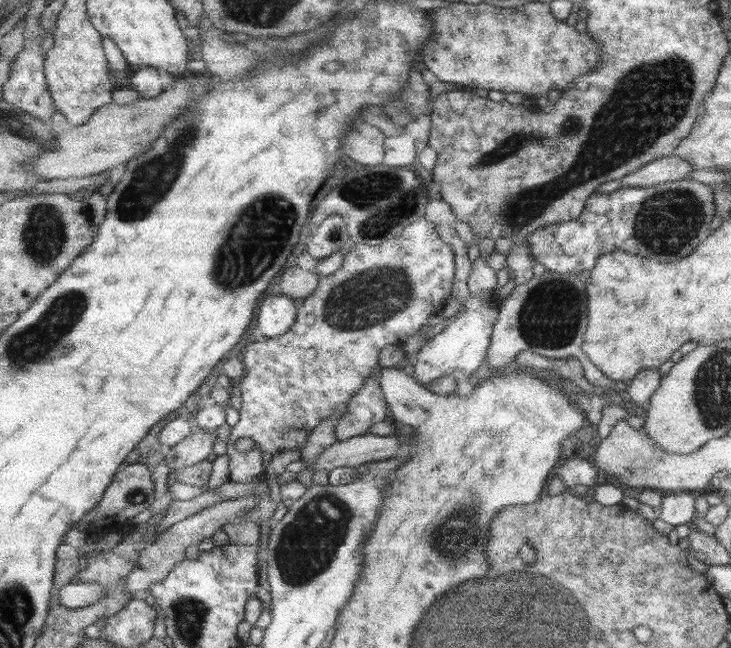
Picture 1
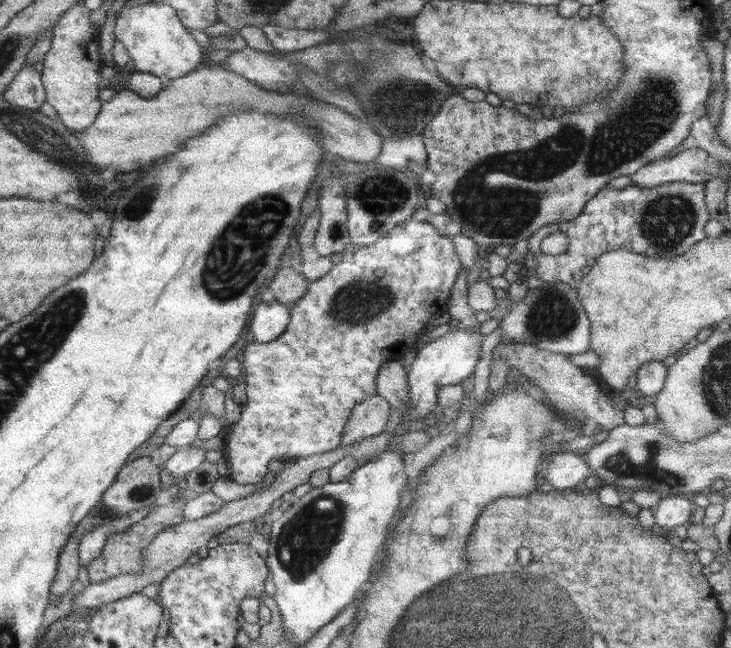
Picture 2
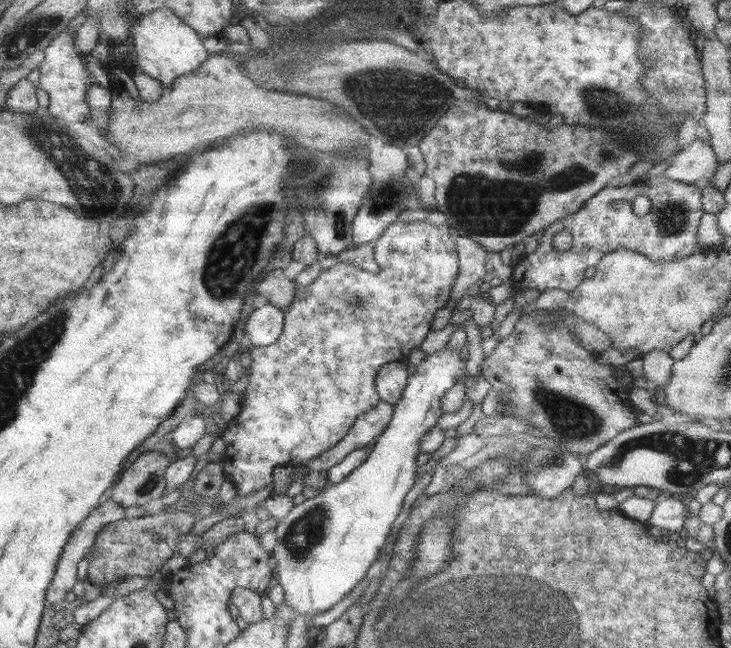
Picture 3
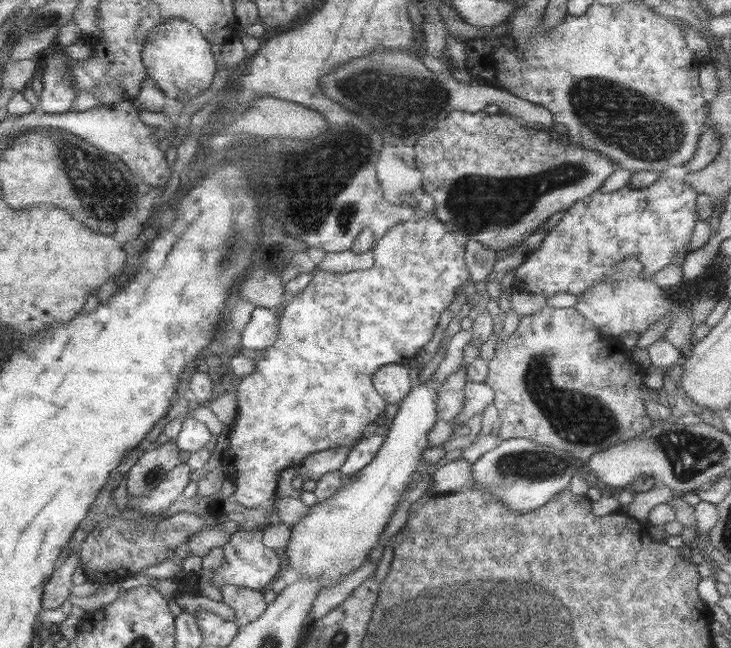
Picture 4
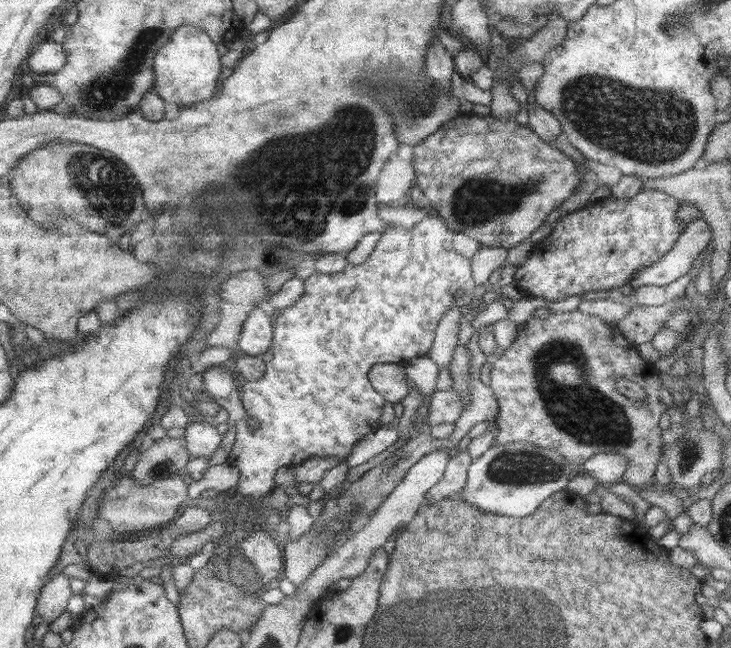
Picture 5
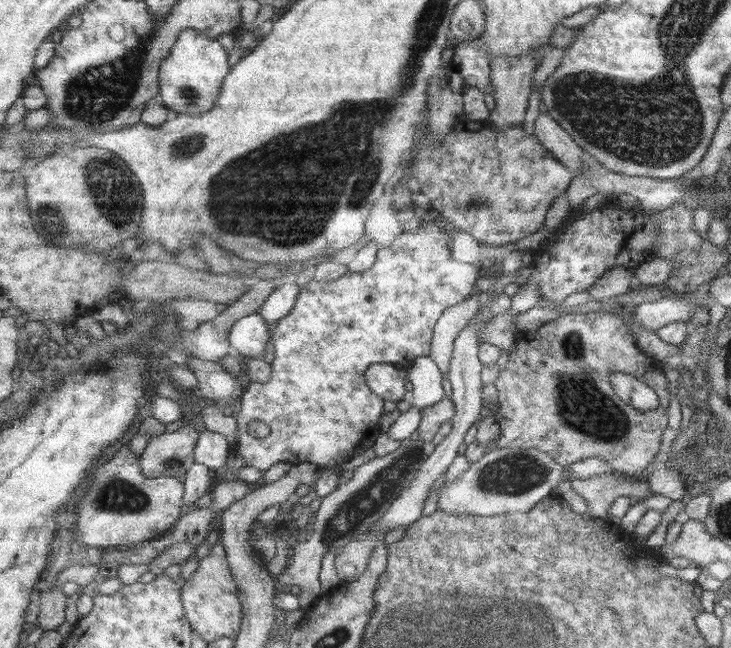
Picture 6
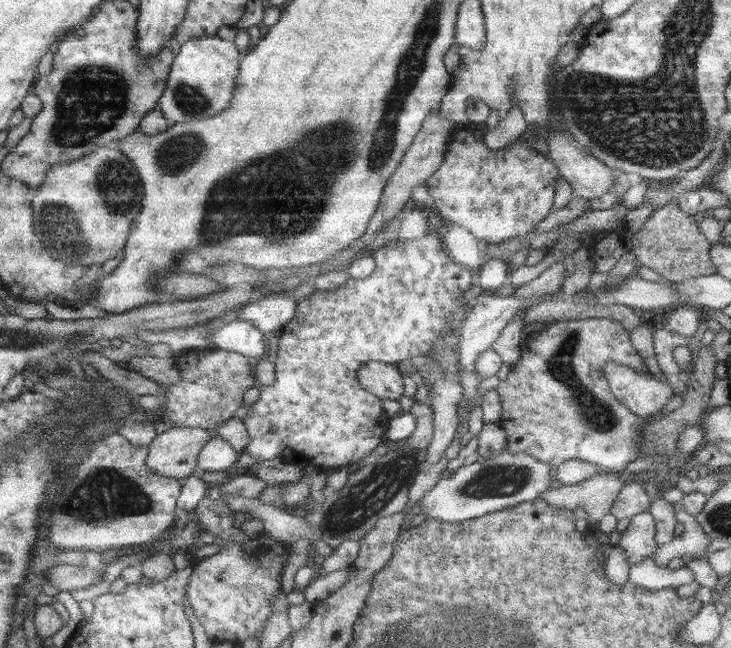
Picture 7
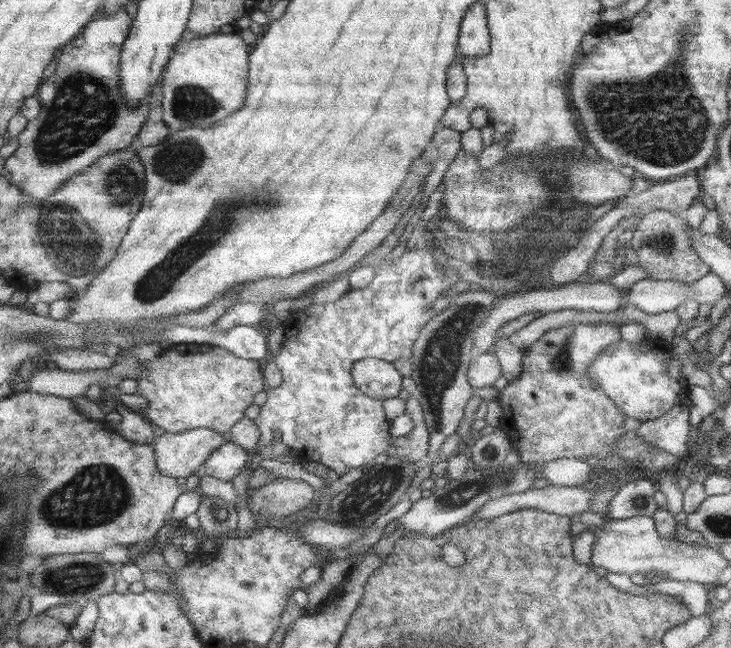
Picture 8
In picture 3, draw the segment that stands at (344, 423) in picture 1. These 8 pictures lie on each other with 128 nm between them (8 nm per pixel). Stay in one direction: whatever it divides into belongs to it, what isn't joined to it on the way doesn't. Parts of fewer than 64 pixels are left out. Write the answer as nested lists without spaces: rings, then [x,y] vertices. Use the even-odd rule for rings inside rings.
[[[379,399],[379,403],[368,412],[363,412],[350,427],[347,434],[326,452],[316,458],[307,460],[303,466],[308,470],[328,471],[335,464],[342,462],[349,452],[356,449],[369,448],[386,428],[393,415],[394,406],[390,402]]]

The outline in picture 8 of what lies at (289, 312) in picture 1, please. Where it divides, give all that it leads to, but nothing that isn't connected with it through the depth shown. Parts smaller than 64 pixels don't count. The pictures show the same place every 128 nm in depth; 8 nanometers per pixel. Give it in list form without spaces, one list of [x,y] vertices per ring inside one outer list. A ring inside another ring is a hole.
[[[174,325],[154,342],[211,344],[232,352],[234,356],[248,360],[262,360],[270,357],[267,345],[267,331],[248,325],[234,326],[228,330],[215,330],[213,327],[194,328]]]

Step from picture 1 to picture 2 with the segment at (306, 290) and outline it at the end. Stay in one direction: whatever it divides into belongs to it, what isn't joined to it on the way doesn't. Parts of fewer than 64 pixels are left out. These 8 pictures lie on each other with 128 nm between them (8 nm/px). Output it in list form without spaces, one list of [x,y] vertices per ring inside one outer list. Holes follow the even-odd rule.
[[[281,266],[269,284],[269,290],[274,292],[274,298],[282,305],[295,303],[300,300],[309,285],[310,280],[301,273],[297,273],[292,267]]]

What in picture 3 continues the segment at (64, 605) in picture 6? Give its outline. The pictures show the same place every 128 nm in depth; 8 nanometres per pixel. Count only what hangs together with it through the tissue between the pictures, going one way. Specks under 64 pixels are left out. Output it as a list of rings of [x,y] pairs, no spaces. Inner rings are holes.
[[[105,497],[99,502],[98,506],[94,508],[94,511],[92,511],[88,518],[82,522],[80,530],[74,532],[74,534],[72,534],[70,539],[67,541],[66,546],[64,546],[54,578],[51,580],[50,586],[45,590],[45,597],[48,602],[56,605],[56,607],[64,604],[66,593],[72,590],[72,586],[74,586],[76,582],[79,582],[77,578],[78,564],[82,561],[82,558],[89,554],[90,548],[92,548],[95,544],[97,535],[108,524],[116,523],[123,519],[125,519],[125,509],[122,508],[120,504],[116,504],[108,497]]]

